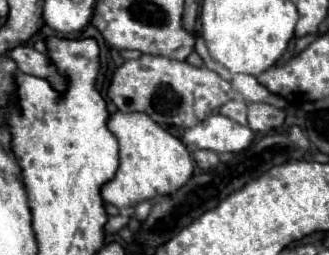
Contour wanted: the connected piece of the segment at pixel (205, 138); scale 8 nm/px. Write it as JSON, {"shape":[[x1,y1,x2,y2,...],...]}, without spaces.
{"shape":[[211,114,197,126,185,130,183,144,195,152,199,148,213,152,239,152,251,146,255,132,249,126,237,124,221,114]]}

